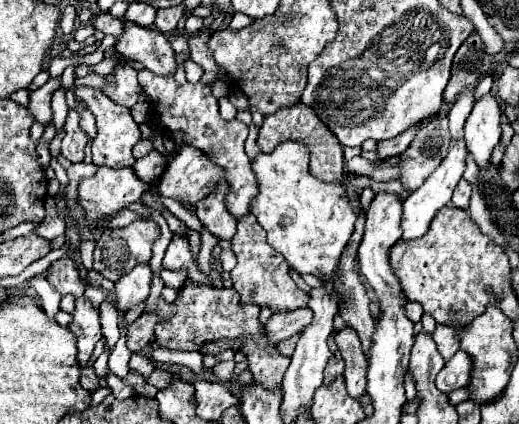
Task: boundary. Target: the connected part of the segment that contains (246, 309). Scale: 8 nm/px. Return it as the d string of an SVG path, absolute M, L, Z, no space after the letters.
M187 279L177 293L175 313L167 321L155 325L155 341L159 347L175 351L201 351L203 345L215 341L243 341L239 351L247 357L253 379L273 389L281 385L289 357L281 355L275 343L267 341L265 327L259 323L259 311L257 305L241 303L235 289L213 289L211 285Z

